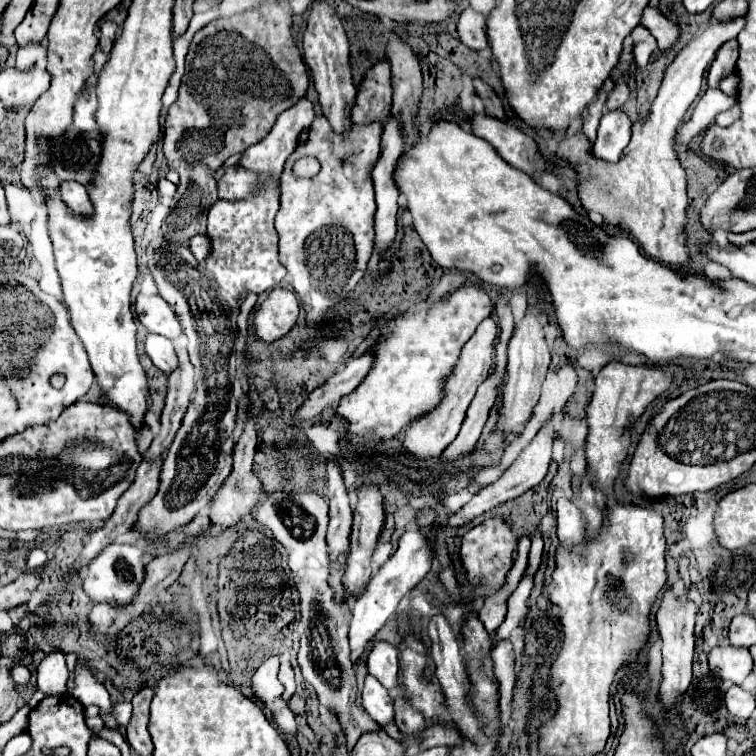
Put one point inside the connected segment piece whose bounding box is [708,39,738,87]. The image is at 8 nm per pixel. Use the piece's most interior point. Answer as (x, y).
(725, 63)

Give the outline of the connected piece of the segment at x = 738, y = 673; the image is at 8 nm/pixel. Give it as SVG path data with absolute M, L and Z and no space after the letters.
M718 645L708 653L708 665L710 671L720 679L740 685L746 679L746 675L752 671L752 657L748 649Z

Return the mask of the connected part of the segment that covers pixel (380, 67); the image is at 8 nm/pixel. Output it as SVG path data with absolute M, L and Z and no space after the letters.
M386 61L374 65L362 87L356 95L356 105L352 109L352 119L360 125L368 125L374 121L388 121L392 105L392 87L390 87L390 67Z

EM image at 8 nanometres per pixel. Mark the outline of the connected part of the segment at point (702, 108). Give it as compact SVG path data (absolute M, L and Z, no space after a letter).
M706 89L706 93L700 97L690 121L678 131L676 143L690 143L698 133L702 133L708 125L714 123L714 117L726 109L730 109L736 103L734 97L728 97L720 89Z

